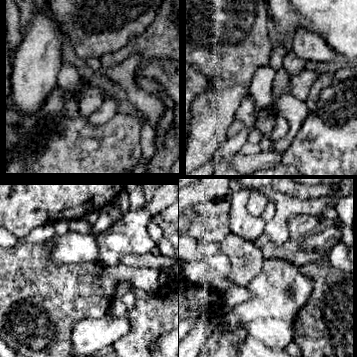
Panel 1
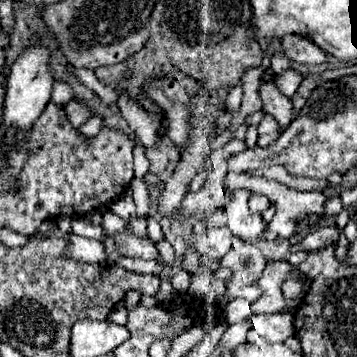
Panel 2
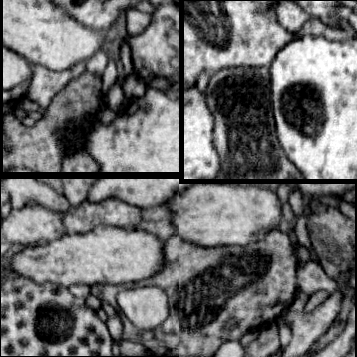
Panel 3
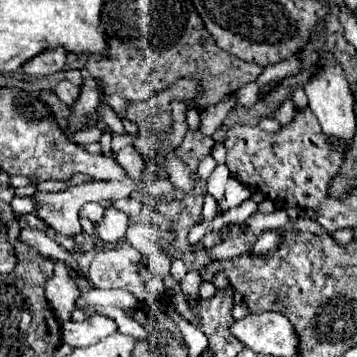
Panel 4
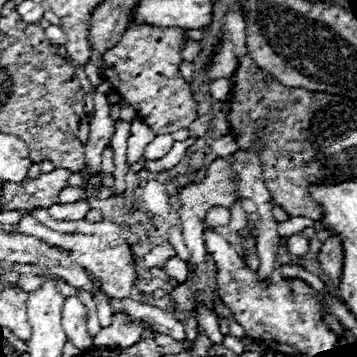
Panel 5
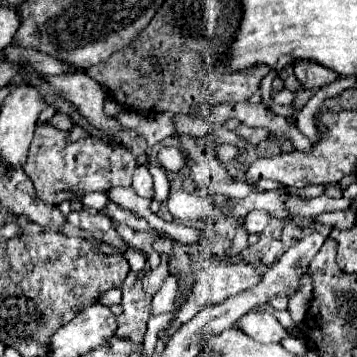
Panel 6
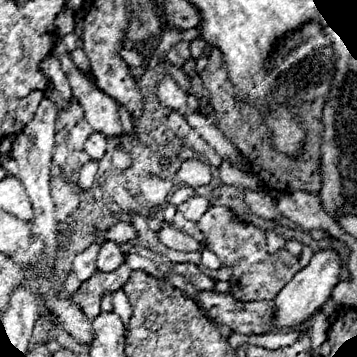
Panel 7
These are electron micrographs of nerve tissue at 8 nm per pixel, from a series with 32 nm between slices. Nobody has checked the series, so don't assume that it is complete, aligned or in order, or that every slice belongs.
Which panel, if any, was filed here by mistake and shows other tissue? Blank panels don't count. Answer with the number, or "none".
3

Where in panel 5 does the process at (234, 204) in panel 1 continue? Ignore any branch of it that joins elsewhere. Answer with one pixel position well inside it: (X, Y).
(156, 258)

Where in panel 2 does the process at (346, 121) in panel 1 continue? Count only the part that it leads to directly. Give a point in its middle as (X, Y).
(346, 118)

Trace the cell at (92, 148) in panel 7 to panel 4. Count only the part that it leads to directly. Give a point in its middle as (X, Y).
(91, 211)

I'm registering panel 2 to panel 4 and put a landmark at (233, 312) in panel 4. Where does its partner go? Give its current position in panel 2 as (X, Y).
(123, 320)

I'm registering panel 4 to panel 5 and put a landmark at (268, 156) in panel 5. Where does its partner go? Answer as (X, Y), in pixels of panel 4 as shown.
(164, 88)

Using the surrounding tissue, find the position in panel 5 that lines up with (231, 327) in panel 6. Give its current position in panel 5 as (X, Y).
(62, 285)

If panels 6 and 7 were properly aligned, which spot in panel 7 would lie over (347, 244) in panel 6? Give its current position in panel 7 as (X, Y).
(27, 79)

